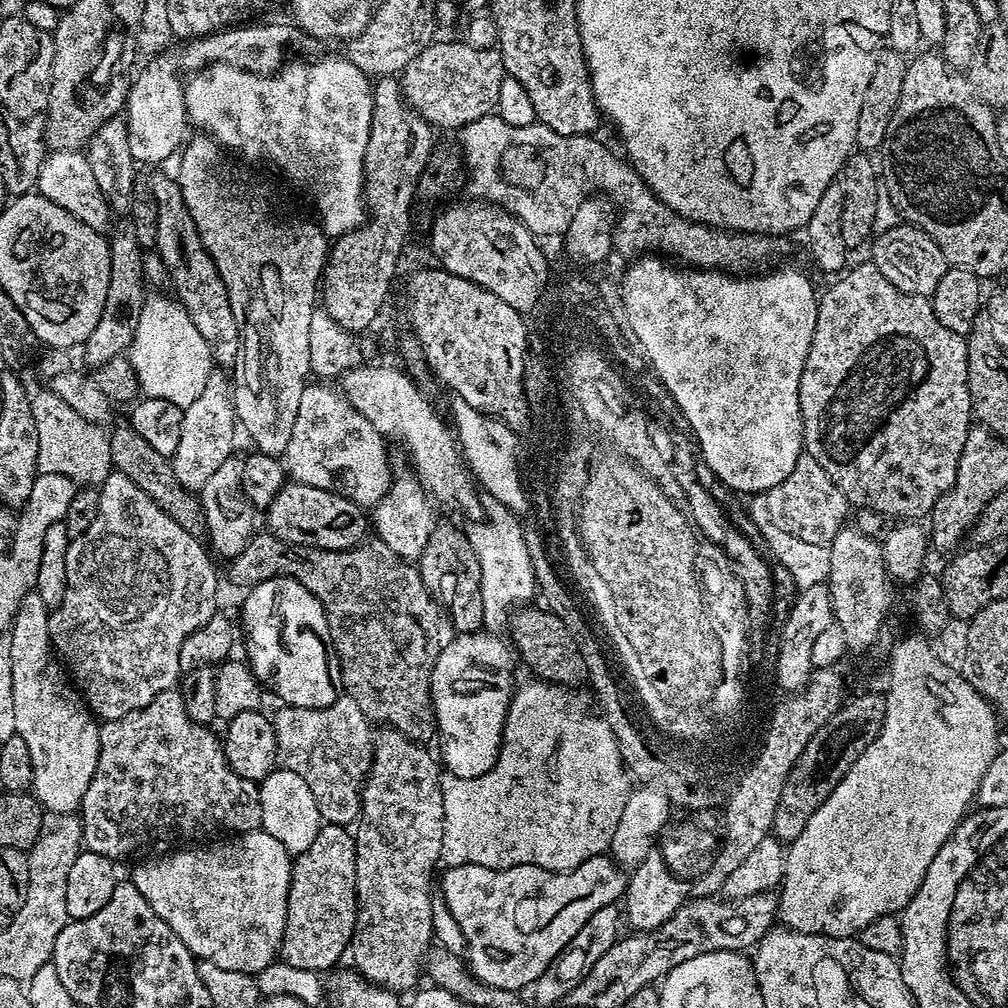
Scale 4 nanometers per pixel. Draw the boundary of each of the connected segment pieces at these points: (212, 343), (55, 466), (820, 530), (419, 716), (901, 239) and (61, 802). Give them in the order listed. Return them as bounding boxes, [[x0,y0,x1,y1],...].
[[150,175,240,369],[31,389,113,486],[763,454,850,546],[227,534,442,742],[870,222,950,297],[7,590,100,813]]

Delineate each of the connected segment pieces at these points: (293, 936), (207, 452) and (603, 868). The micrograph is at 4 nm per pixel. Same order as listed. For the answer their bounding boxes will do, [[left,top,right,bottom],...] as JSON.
[[278,822,356,974],[170,370,238,490],[438,855,627,992]]

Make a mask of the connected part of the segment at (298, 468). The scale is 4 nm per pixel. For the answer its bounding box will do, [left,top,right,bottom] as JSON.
[282,382,392,510]

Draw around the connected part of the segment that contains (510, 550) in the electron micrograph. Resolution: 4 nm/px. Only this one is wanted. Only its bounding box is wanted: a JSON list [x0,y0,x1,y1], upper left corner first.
[467,495,537,635]

